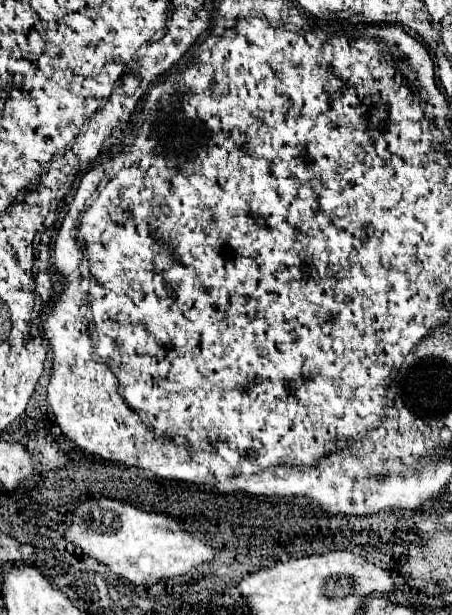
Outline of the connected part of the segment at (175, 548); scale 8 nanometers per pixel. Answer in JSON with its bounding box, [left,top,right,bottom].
[65,498,217,586]

